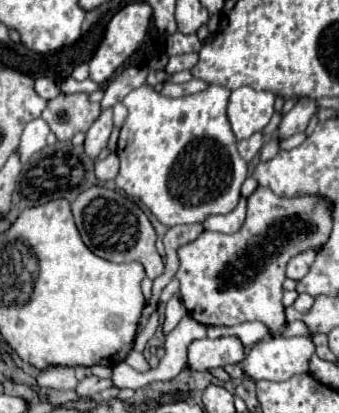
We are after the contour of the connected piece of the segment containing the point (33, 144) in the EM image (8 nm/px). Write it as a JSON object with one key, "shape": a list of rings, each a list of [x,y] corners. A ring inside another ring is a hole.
{"shape":[[[33,119],[25,125],[25,131],[21,135],[21,143],[17,147],[21,163],[27,163],[27,159],[45,147],[45,139],[49,135],[49,127],[43,119]]]}

